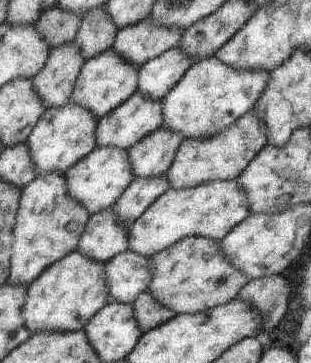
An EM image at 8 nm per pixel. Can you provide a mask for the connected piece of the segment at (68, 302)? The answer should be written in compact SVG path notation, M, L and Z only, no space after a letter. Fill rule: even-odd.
M75 250L53 263L29 284L23 315L26 327L33 333L78 331L84 330L92 318L111 301L105 263Z

